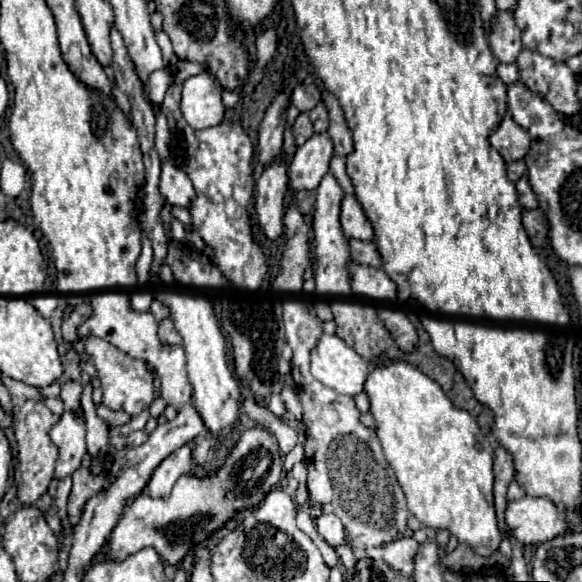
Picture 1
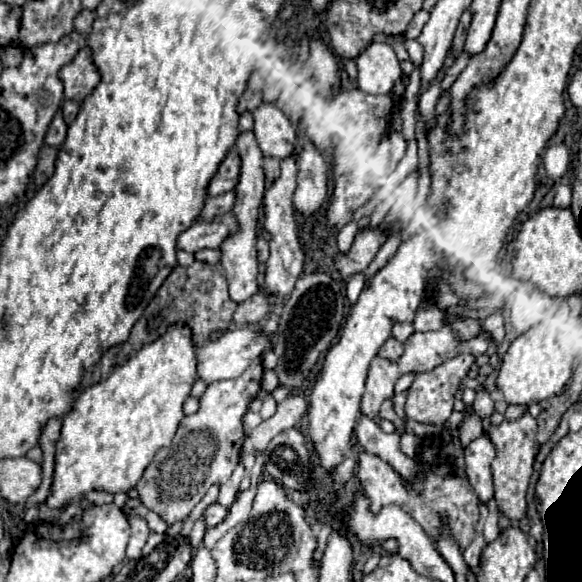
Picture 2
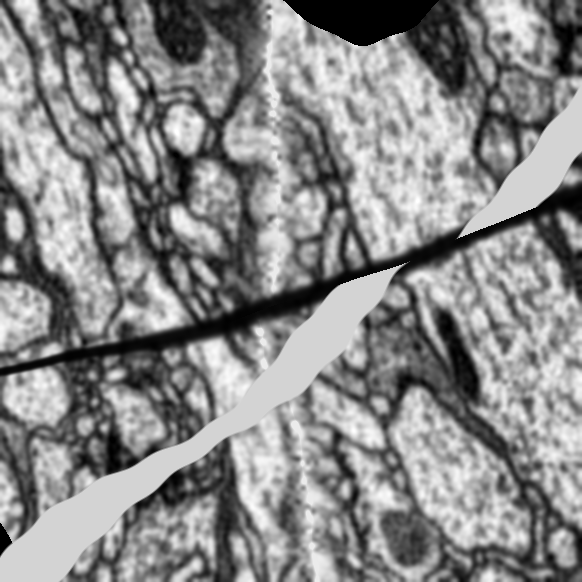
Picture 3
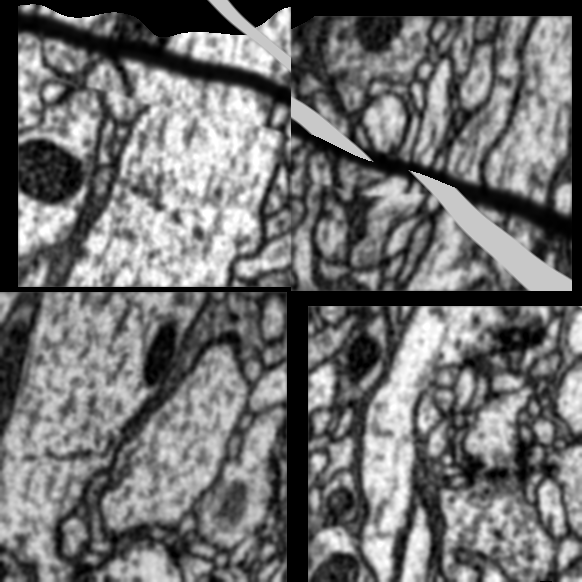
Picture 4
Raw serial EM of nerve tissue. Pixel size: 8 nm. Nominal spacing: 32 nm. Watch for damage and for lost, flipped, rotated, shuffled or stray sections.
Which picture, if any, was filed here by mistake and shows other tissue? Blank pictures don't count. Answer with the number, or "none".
none

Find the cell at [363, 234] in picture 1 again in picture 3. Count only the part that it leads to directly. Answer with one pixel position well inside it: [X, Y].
[354, 256]

